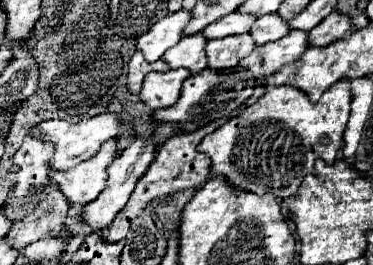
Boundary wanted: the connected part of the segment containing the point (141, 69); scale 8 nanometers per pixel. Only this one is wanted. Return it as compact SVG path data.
M137 50L133 54L133 58L129 60L129 74L127 74L127 88L129 88L129 92L131 94L139 94L145 74L149 74L149 72L167 72L167 70L169 70L169 66L163 60L147 62L143 58L143 54Z

